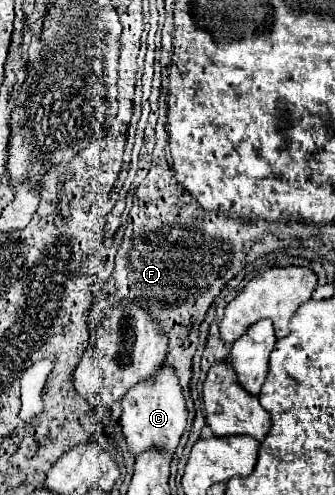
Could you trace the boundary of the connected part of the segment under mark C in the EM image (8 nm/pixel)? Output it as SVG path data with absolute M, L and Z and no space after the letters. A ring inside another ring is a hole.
M165 364L153 378L147 378L147 382L141 382L139 386L133 386L121 400L121 432L127 444L127 450L133 458L143 454L145 450L167 450L167 454L175 454L181 434L185 430L187 422L187 408L183 400L181 386L177 382L177 376L173 370Z

